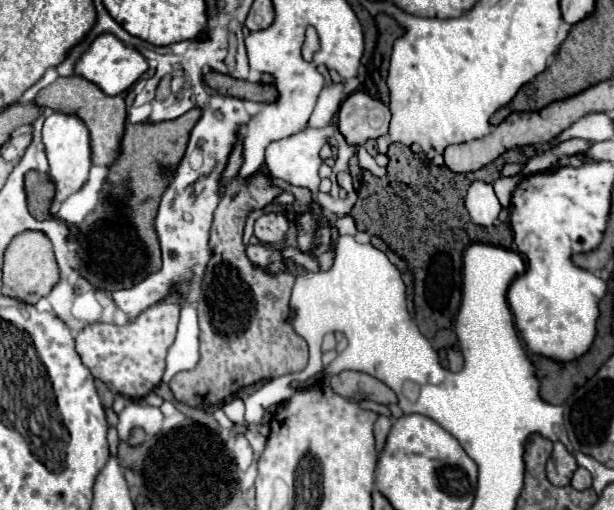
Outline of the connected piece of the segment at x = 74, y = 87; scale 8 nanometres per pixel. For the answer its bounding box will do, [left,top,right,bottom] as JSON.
[33,76,125,166]

